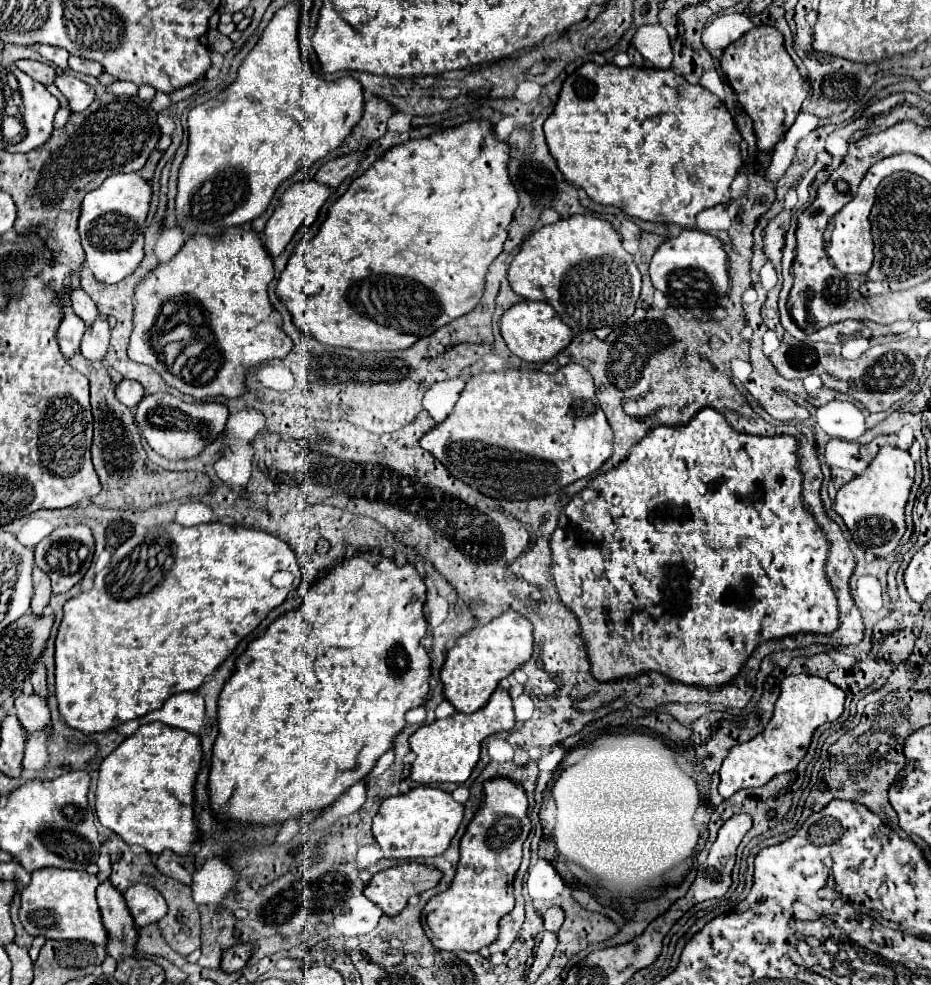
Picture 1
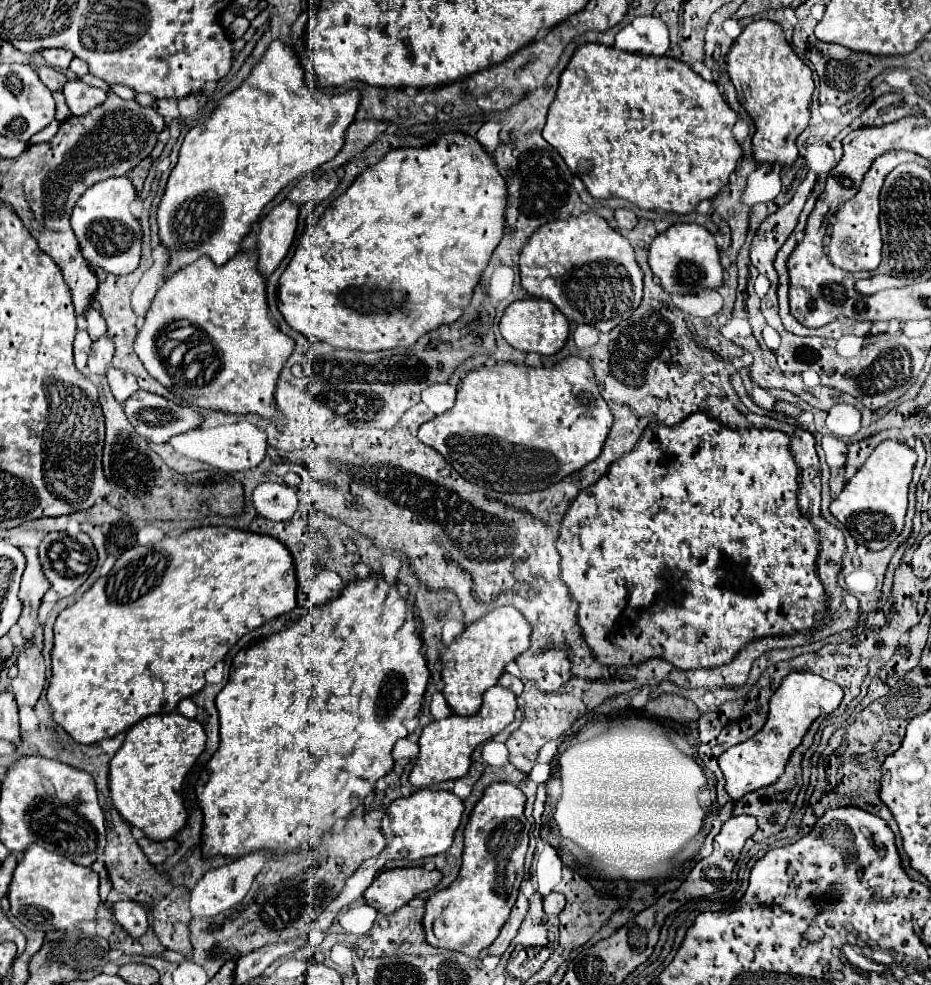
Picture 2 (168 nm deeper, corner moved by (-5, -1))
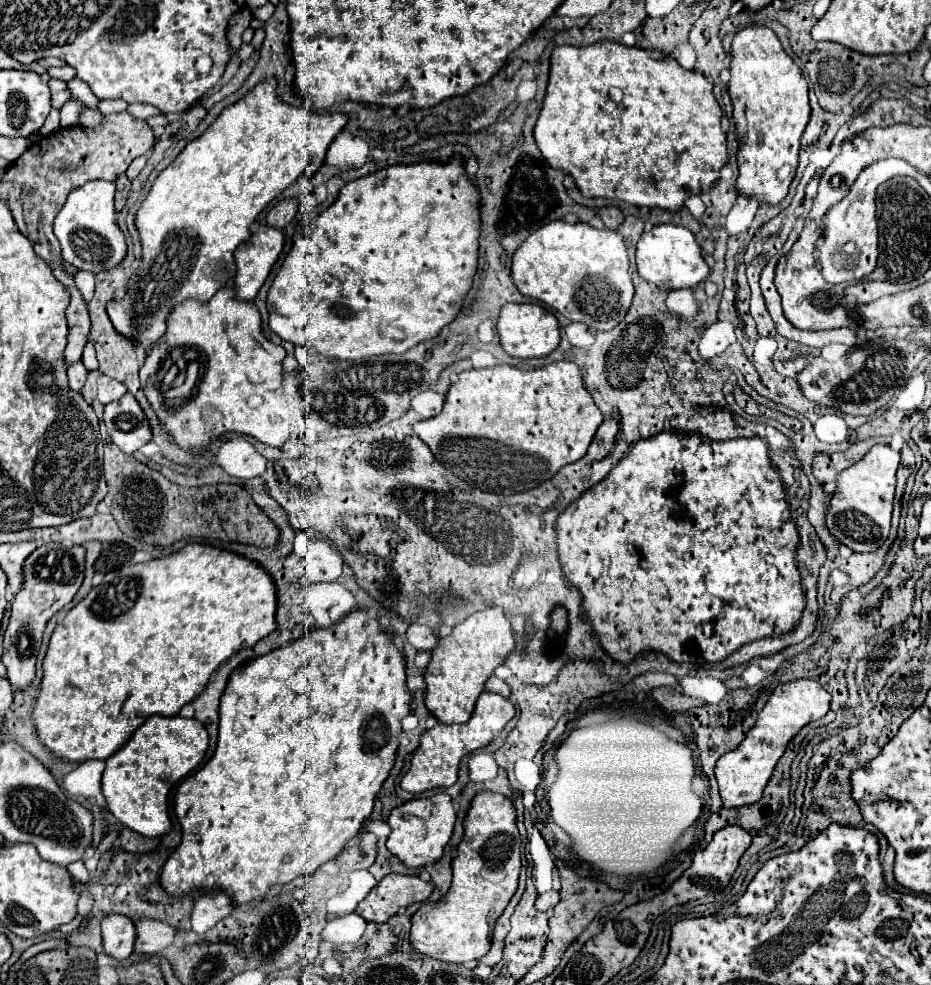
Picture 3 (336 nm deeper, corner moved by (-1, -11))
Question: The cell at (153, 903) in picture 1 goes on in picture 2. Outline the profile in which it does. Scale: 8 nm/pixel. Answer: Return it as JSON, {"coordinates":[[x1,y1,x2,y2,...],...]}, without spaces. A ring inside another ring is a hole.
{"coordinates":[[117,901,111,905,113,919,131,935,141,937,149,927,149,911,145,905,135,901]]}

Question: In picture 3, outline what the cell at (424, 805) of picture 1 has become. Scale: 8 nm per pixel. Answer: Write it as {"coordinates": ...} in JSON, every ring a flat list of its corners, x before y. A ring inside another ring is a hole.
{"coordinates":[[437,793,433,797,421,797,407,801,395,807,387,819,391,833,387,837,387,849,403,861,405,867,423,867,427,863,435,863,443,857,443,849,451,839,453,823,455,823,453,801,447,793]]}

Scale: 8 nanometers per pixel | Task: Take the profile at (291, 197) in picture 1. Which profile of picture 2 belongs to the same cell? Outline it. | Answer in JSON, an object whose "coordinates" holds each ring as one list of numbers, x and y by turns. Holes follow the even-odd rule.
{"coordinates":[[283,201,275,205,263,219,257,235,257,269,263,277,269,277,287,255,299,217,299,205]]}

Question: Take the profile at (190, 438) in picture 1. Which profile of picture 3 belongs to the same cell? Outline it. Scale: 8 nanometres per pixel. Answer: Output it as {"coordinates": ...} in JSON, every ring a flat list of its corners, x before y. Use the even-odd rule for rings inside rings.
{"coordinates":[[131,393,105,405,105,425,113,443,129,455,141,449,153,437,149,419]]}

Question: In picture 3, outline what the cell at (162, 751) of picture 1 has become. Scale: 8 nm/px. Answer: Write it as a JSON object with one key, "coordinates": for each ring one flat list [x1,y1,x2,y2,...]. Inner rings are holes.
{"coordinates":[[149,717,131,739,113,753,105,763,101,791,107,809,129,829,145,837,161,837,171,831,167,797,171,787,185,775,193,773,207,751,207,731,197,719]]}

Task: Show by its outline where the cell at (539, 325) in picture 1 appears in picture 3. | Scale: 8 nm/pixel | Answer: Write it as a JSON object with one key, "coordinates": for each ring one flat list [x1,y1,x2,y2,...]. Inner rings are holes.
{"coordinates":[[509,303,501,309,501,317,497,321,497,331,501,339,501,347,511,357,531,359,531,357,545,357,559,347,559,321,557,317,543,305,537,303]]}

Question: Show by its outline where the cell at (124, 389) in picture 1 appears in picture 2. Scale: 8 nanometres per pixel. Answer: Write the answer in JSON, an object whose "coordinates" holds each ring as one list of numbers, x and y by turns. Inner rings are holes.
{"coordinates":[[109,367,107,371,107,381,109,381,109,387,111,387,111,393,117,401,125,401,131,393,135,393,139,389,137,385,137,379,121,369,115,369,115,367]]}

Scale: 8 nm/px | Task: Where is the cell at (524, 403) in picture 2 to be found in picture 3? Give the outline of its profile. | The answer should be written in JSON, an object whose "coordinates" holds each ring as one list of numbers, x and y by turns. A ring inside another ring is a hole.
{"coordinates":[[557,361,533,371,495,365,459,373,457,381,451,383,447,391,443,411,431,419,415,423,413,429,419,439,427,443,435,459,461,481,481,491,513,495,539,487,555,477,561,467,585,457,601,423,603,415,585,389,581,369,571,361]]}

